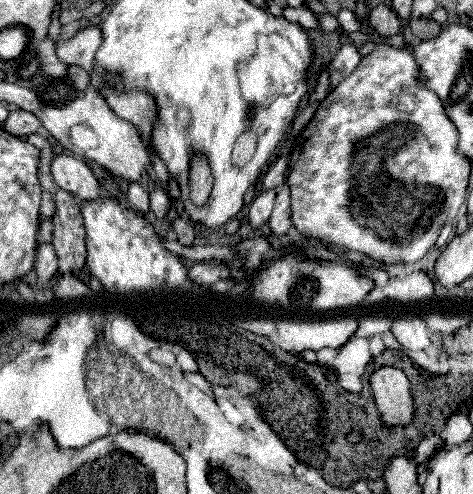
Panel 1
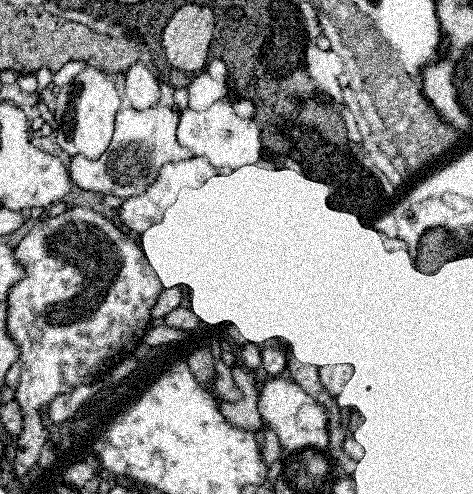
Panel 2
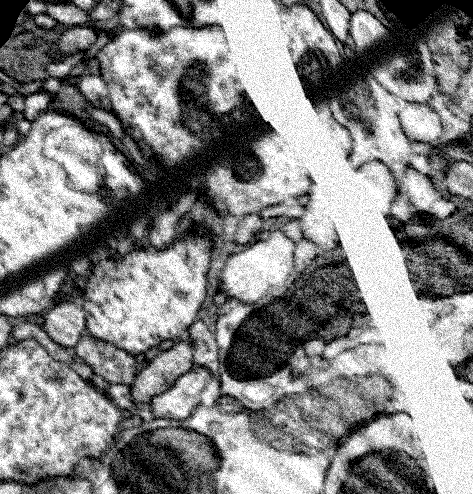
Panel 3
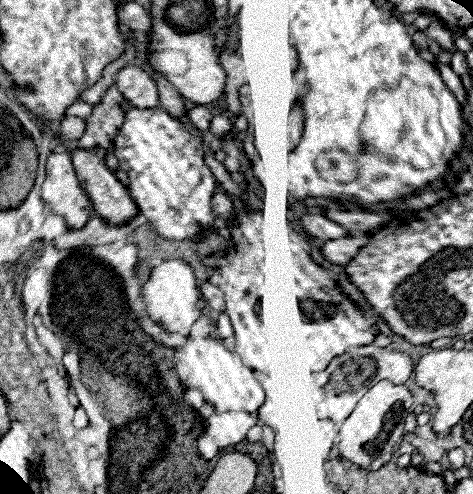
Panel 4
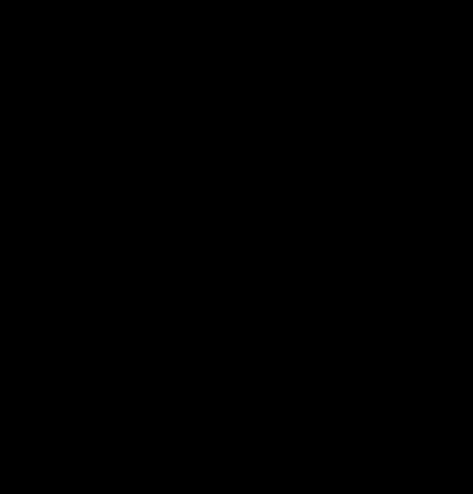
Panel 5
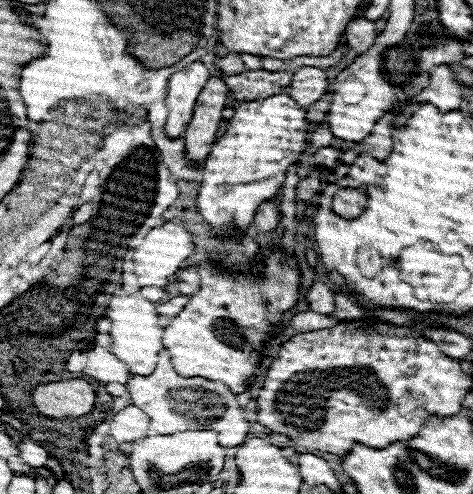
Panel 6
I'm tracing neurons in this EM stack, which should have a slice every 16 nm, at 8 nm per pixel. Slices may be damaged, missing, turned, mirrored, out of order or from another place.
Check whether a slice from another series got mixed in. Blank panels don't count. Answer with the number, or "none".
none

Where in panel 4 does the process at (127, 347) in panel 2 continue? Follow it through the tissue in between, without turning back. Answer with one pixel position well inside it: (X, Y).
(444, 267)

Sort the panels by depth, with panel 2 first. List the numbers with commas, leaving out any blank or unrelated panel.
2, 4, 6, 1, 3

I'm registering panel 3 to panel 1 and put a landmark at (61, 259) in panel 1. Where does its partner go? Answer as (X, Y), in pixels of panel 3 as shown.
(124, 381)

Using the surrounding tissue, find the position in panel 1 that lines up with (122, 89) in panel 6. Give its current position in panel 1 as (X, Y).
(75, 338)

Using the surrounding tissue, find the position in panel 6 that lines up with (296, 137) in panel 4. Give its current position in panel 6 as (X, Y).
(353, 212)

